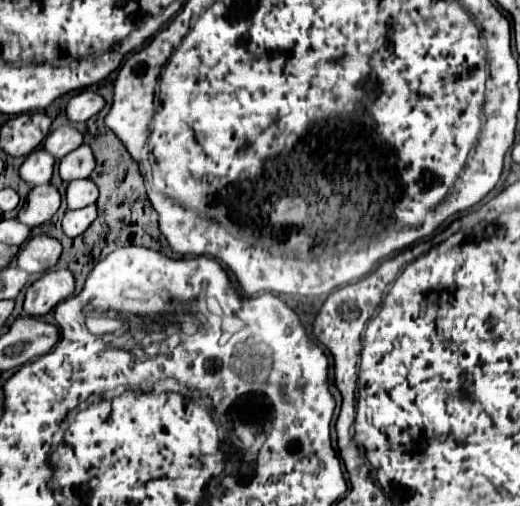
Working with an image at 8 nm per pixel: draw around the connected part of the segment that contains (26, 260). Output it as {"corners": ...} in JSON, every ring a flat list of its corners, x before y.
{"corners":[[48,235,32,237,18,255,18,267,28,273,44,273,58,263,62,253,60,241]]}

